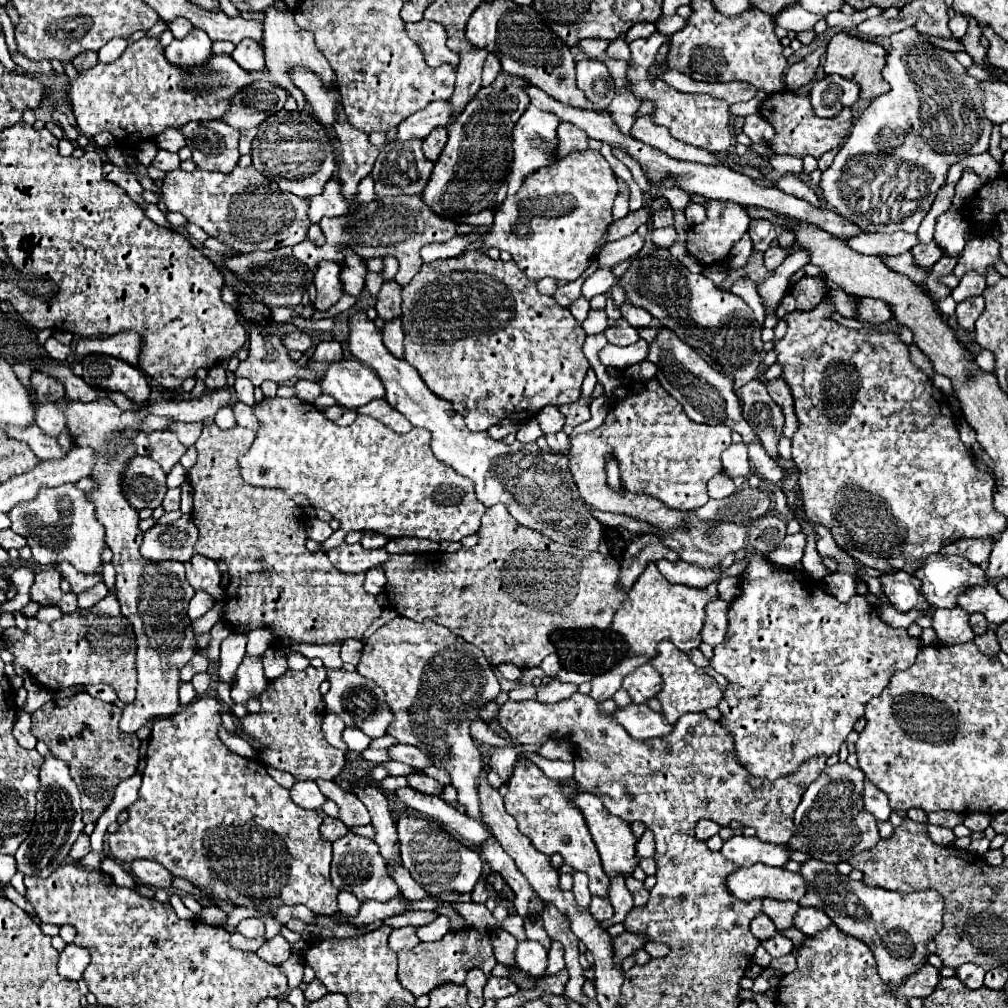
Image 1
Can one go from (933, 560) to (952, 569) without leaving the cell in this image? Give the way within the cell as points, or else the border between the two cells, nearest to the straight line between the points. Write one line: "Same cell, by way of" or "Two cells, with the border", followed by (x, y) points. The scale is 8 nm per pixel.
Same cell, by way of (941, 570)

